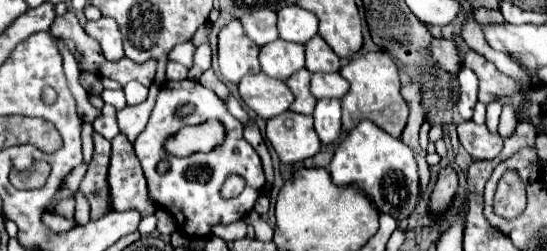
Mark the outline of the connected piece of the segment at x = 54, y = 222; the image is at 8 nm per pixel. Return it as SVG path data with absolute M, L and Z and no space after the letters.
M47 211L45 215L43 215L43 221L45 221L45 225L51 229L51 231L69 231L69 229L73 229L77 223L75 223L75 219L71 217L63 217L63 215L59 215L59 213L53 213L53 211Z

